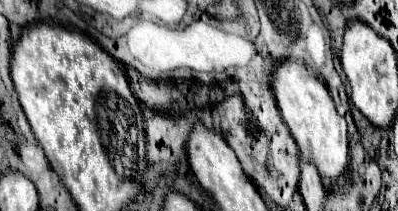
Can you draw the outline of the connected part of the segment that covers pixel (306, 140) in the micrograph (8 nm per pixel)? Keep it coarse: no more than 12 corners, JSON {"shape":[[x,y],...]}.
{"shape":[[301,61],[273,93],[325,189],[347,177],[349,133],[327,87]]}

